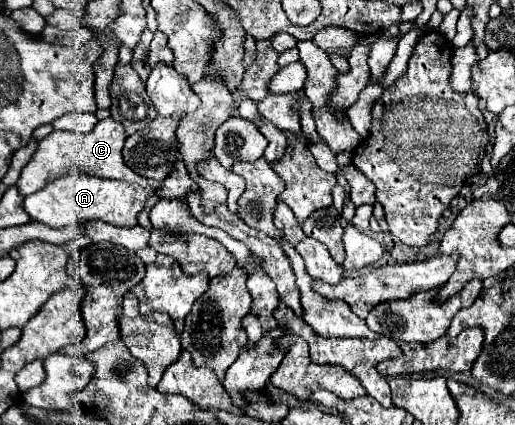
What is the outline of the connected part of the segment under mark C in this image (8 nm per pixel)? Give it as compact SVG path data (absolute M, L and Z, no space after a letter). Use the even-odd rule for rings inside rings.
M104 118L100 120L88 134L76 134L76 132L68 132L68 130L54 130L52 134L48 134L36 154L32 156L32 160L24 166L22 176L18 180L18 188L22 196L32 194L34 190L40 190L42 186L46 186L48 182L56 180L58 176L66 176L74 170L80 170L84 174L92 174L98 178L110 178L110 180L124 180L130 184L140 184L140 186L154 186L154 190L158 188L158 182L148 180L138 176L136 172L132 172L124 160L122 160L122 146L126 140L126 132L124 126L114 122L114 118Z

